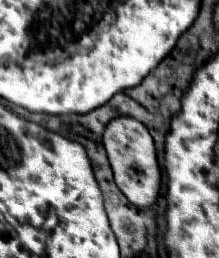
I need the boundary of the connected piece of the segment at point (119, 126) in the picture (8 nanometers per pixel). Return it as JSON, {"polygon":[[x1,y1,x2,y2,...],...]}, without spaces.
{"polygon":[[116,117,108,123,102,143,106,147,116,185,128,197,128,201,136,207,152,205,156,201,156,195,160,189,160,169,158,169,158,161,156,161,154,141,152,141,148,129,134,117]]}

